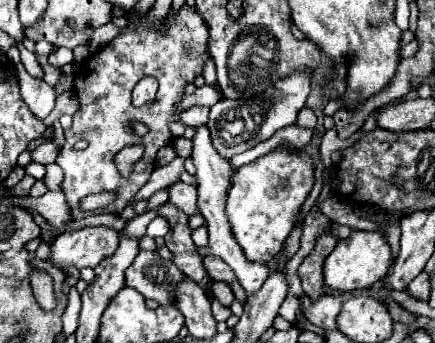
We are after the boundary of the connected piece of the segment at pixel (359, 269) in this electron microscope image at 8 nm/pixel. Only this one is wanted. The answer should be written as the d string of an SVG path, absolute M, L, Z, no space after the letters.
M352 231L350 237L340 239L334 251L326 257L322 275L324 275L324 283L334 291L356 291L356 289L366 289L372 283L384 279L390 267L392 267L390 245L384 241L380 233Z

